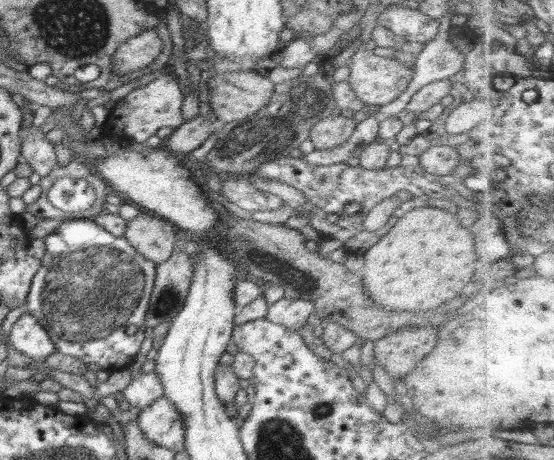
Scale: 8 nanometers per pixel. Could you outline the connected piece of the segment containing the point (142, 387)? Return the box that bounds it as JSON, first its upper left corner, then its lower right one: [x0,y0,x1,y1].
[120,372,164,410]

